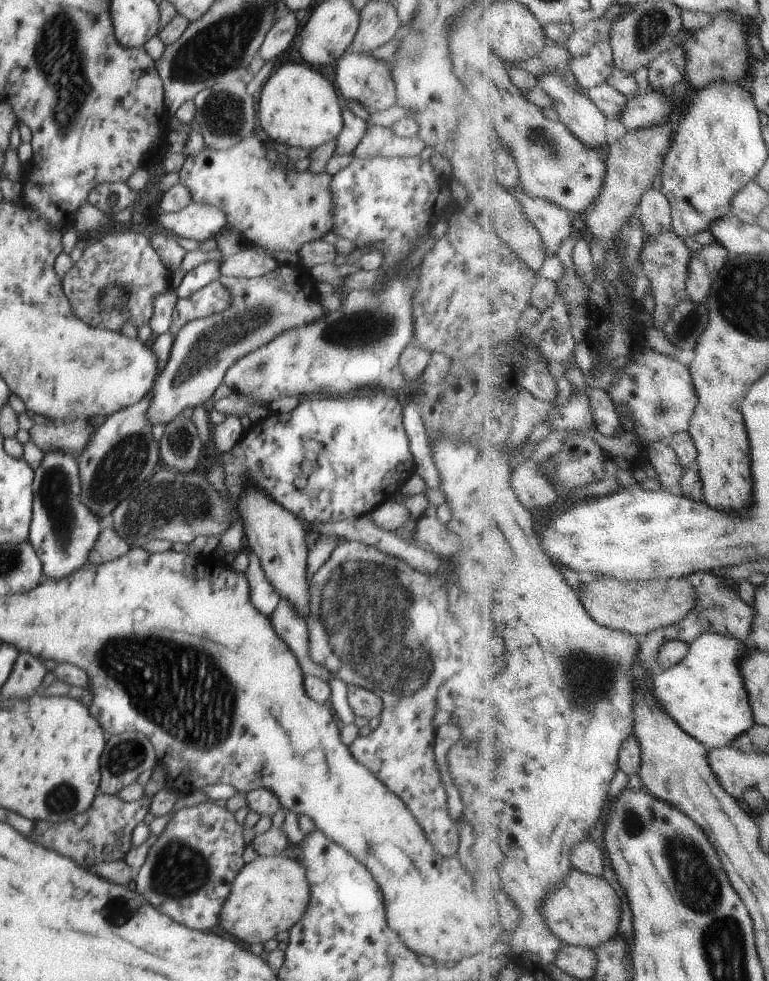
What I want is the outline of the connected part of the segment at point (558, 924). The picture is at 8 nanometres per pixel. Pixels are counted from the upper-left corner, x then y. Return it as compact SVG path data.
M575 868L562 888L554 892L550 900L546 900L546 918L550 920L550 928L568 945L596 950L612 940L618 940L622 926L622 898L606 878Z

